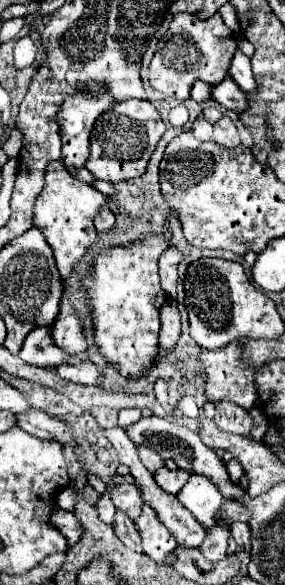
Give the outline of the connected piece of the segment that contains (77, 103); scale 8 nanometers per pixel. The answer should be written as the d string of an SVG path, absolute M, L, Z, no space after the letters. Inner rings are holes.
M79 93L67 97L57 113L63 137L63 165L83 169L89 159L89 137L97 117L113 105L113 99L105 93Z

